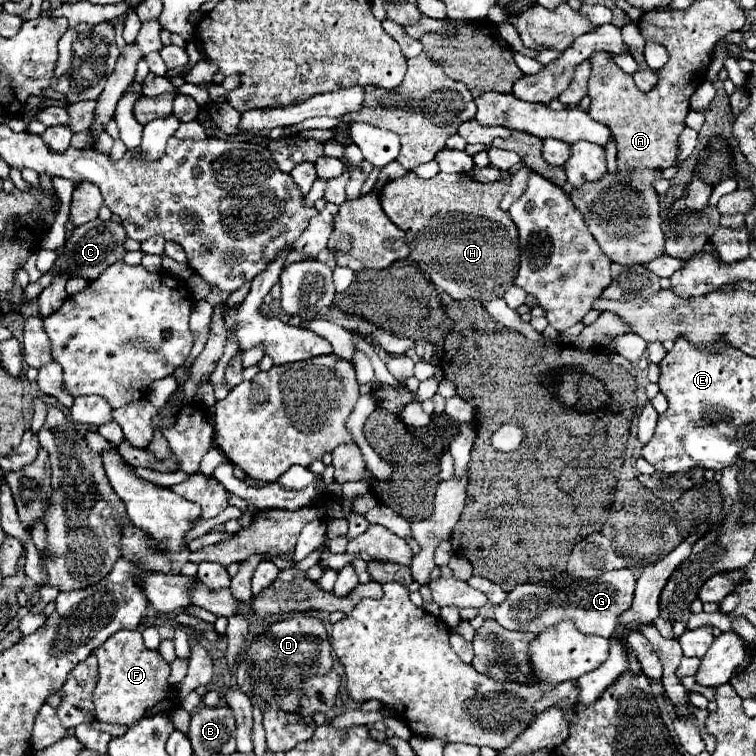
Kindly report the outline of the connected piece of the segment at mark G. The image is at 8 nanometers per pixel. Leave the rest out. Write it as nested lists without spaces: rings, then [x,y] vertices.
[[[630,569],[608,571],[596,579],[574,579],[564,587],[550,587],[550,583],[524,583],[516,585],[504,603],[496,607],[496,621],[512,631],[530,631],[540,633],[550,625],[556,625],[562,619],[576,621],[578,629],[586,635],[610,637],[614,633],[618,615],[632,605],[636,579]]]

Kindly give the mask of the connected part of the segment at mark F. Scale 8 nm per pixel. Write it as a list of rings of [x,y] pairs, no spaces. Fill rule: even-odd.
[[[136,629],[134,631],[118,631],[118,633],[114,633],[114,637],[110,637],[106,643],[96,647],[92,653],[98,659],[98,683],[96,683],[96,689],[92,695],[92,703],[96,707],[98,721],[132,729],[140,719],[156,715],[156,713],[170,713],[178,705],[176,687],[168,683],[170,665],[162,659],[160,651],[146,649],[140,631],[136,631]]]

